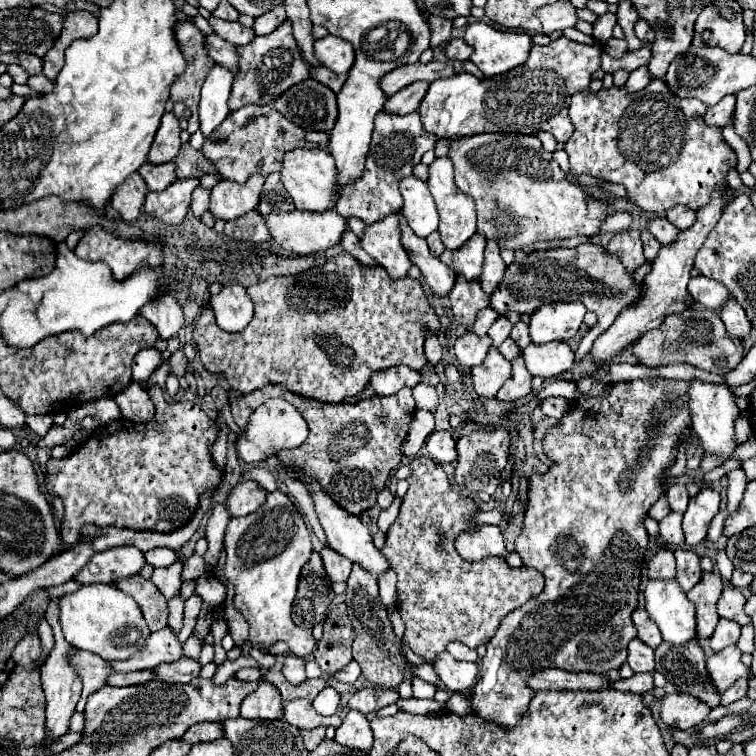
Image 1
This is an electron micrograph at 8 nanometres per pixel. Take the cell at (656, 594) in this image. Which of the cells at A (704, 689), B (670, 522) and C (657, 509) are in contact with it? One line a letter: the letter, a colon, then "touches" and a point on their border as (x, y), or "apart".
A: touches (679, 645)
B: apart
C: apart

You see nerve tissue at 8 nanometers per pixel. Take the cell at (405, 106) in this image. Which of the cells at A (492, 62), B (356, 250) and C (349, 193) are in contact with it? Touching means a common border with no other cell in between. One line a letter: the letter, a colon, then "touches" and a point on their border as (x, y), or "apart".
A: apart
B: apart
C: touches (399, 115)

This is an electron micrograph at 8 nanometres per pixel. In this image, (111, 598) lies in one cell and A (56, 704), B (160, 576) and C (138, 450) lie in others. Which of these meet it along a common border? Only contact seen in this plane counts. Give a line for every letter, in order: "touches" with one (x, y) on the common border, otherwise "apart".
A: touches (62, 628)
B: apart
C: apart

